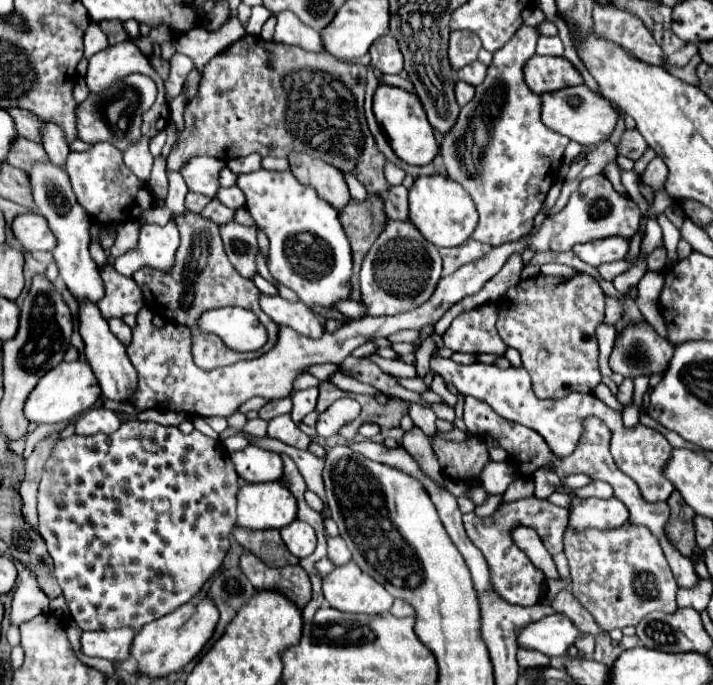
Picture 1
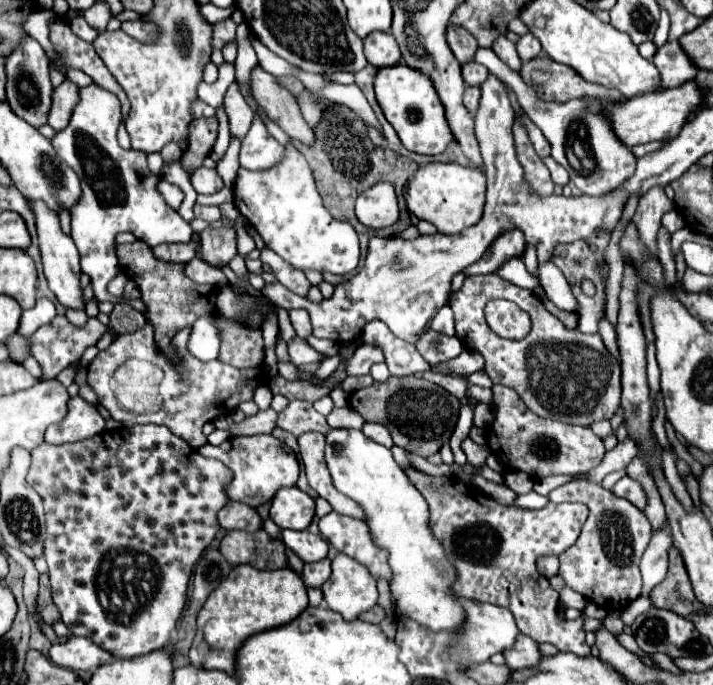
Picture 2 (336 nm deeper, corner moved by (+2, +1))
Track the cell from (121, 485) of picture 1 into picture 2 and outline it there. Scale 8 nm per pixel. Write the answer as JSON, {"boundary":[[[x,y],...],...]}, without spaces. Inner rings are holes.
{"boundary":[[[135,426],[135,428],[105,430],[93,438],[71,442],[71,444],[61,444],[61,446],[43,442],[31,452],[31,458],[33,460],[31,460],[31,470],[27,474],[27,482],[43,498],[43,504],[45,504],[45,516],[47,516],[45,560],[49,564],[53,602],[57,604],[65,626],[71,630],[71,634],[85,636],[97,642],[99,646],[105,646],[105,650],[113,650],[115,658],[133,658],[133,656],[141,656],[151,650],[167,646],[169,636],[187,602],[187,588],[189,588],[189,578],[193,572],[191,568],[219,532],[217,512],[229,502],[225,486],[229,486],[229,482],[233,480],[233,472],[219,460],[201,456],[183,438],[169,432],[167,426]]]}

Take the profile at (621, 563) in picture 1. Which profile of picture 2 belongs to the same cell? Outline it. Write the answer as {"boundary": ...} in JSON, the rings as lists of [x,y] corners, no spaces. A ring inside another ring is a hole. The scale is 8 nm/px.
{"boundary":[[[573,480],[555,488],[549,494],[549,500],[581,502],[589,508],[589,518],[577,542],[559,556],[559,576],[565,580],[565,584],[605,610],[623,610],[629,602],[637,600],[643,588],[639,562],[653,534],[647,516],[633,504],[625,502],[623,498],[613,498],[609,490],[587,480]]]}

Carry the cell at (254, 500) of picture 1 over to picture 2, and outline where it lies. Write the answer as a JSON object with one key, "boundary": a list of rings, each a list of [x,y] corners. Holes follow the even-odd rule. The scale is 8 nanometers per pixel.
{"boundary":[[[297,486],[281,488],[271,500],[269,518],[279,528],[305,530],[315,516],[315,502],[311,496],[301,492]]]}

